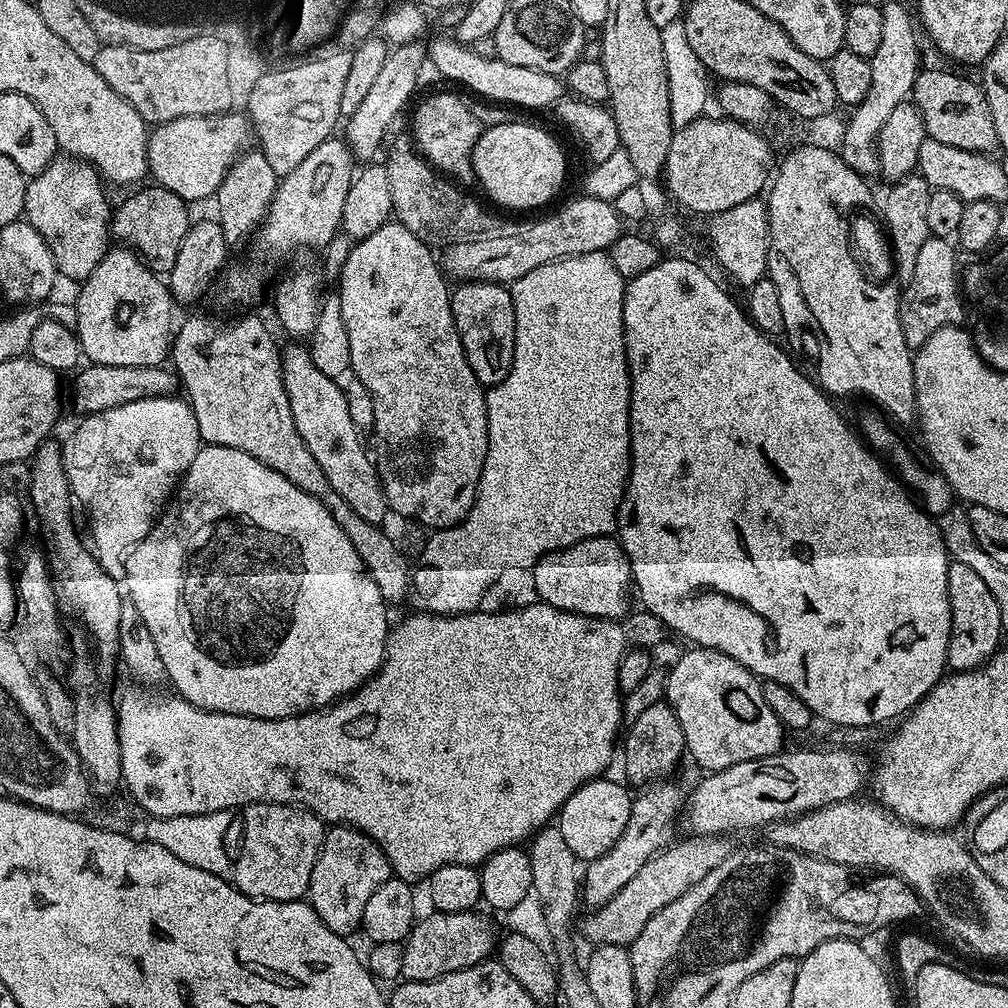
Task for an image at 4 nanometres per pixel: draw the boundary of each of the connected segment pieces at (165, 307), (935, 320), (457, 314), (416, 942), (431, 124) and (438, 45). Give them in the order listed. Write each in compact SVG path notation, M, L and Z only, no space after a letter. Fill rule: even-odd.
M112 246L105 252L102 262L94 266L94 270L79 285L80 293L74 297L74 303L77 308L77 324L75 326L76 339L80 341L80 351L85 361L101 364L102 366L146 366L147 368L161 367L169 359L170 341L174 336L174 320L172 324L172 308L174 301L171 292L168 291L167 283L157 273L153 272L139 255L128 246Z
M929 235L915 262L914 278L910 278L910 282L903 285L900 297L900 321L902 334L909 348L913 350L921 348L938 330L959 325L960 319L964 316L962 280L958 275L958 268L956 272L955 251L957 252L957 249L951 239Z
M473 280L471 282L460 282L451 289L450 295L452 297L452 313L454 314L454 322L458 330L458 338L462 342L462 350L466 354L466 362L470 362L470 370L474 370L474 378L478 378L478 382L485 386L493 384L500 384L510 374L510 366L514 358L514 302L512 301L512 293L503 284L496 284L493 280Z
M435 910L429 911L429 916L421 915L416 923L412 925L412 933L408 936L407 940L403 941L404 953L402 954L402 977L404 980L433 980L439 976L445 976L451 972L458 970L466 970L473 968L475 964L482 964L485 960L493 955L494 949L498 944L498 935L496 936L496 928L484 916L479 916L479 911L473 910L471 912L438 912Z
M440 92L437 96L426 97L425 100L417 106L416 113L412 116L412 132L410 131L410 136L421 157L423 157L431 167L435 168L437 172L443 174L445 177L455 178L461 185L469 186L468 184L475 185L477 183L474 166L472 165L472 151L478 142L481 131L482 123L480 124L479 118L464 105L454 93Z
M455 38L436 40L426 48L426 56L442 75L456 84L465 84L472 92L497 100L500 104L517 104L520 108L544 108L555 105L565 95L566 84L559 75L542 70L530 70L526 66L514 66L495 55L479 56L476 50L465 46Z

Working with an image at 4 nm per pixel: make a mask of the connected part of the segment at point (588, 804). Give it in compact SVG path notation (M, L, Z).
M597 778L574 790L558 813L562 838L566 838L566 846L570 846L570 850L574 850L582 862L602 858L602 854L606 854L606 850L610 850L610 846L622 838L622 830L626 830L626 822L630 822L633 793L628 793L629 789L623 783L620 785L618 781L608 779Z

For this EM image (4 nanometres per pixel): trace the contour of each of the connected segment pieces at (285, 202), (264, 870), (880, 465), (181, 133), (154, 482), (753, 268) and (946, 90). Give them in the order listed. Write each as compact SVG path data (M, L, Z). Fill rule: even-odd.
M329 138L302 158L298 170L290 170L290 174L279 177L268 213L254 233L257 258L284 260L299 248L325 249L342 222L342 206L346 206L346 194L354 175L352 164L354 157L347 143L340 138Z
M245 804L244 837L240 840L240 853L235 853L230 873L231 883L251 900L273 900L286 902L301 899L310 886L310 874L324 845L326 825L315 812L298 808L295 804Z
M661 259L658 266L646 270L646 274L638 274L638 278L627 281L624 286L624 345L628 359L628 373L630 374L630 438L632 439L632 468L628 472L628 482L624 486L624 500L620 504L618 517L618 539L622 550L627 554L632 571L632 582L635 591L640 591L640 600L643 611L656 615L664 623L665 629L677 632L680 636L692 640L693 645L702 648L712 648L716 652L734 658L742 667L748 668L753 676L761 681L773 680L786 686L802 702L806 702L813 717L829 720L840 728L868 728L871 724L884 724L887 720L895 721L915 708L917 702L937 684L945 675L948 663L948 643L952 633L952 615L950 614L950 598L948 597L948 548L936 529L937 521L929 516L917 501L906 491L905 485L886 467L885 461L873 452L859 435L854 434L851 423L844 421L844 416L831 404L833 401L811 379L807 380L796 369L796 364L779 348L773 337L765 336L751 320L748 319L745 309L740 308L728 297L728 292L707 272L699 268L692 260Z
M243 111L215 116L187 116L157 124L148 134L148 170L159 187L178 194L185 202L215 197L232 161L250 140L250 121Z
M179 395L171 396L155 396L154 398L142 398L138 402L126 402L114 406L110 410L102 410L94 412L83 417L84 420L72 433L68 436L68 441L63 441L62 451L64 454L64 469L68 475L68 485L72 487L72 495L77 501L84 503L84 508L88 511L88 524L92 527L92 540L94 545L94 555L99 560L100 565L104 567L111 576L117 578L124 576L124 571L128 565L128 556L138 546L138 542L142 542L146 538L146 534L154 527L156 521L159 520L161 512L164 511L169 500L172 499L186 469L190 466L190 462L194 462L194 458L200 453L202 441L200 439L200 431L198 430L198 422L194 418L194 410L187 399L181 398Z
M763 199L747 200L742 206L713 215L708 224L708 240L712 243L712 252L724 272L736 284L751 286L765 279L768 270L770 246L770 222L768 205Z
M932 68L929 72L924 70L917 75L910 100L922 114L922 122L928 131L927 139L946 142L946 146L958 146L958 150L985 154L997 151L994 118L983 87L977 81L975 84L956 72L943 72L940 68Z

